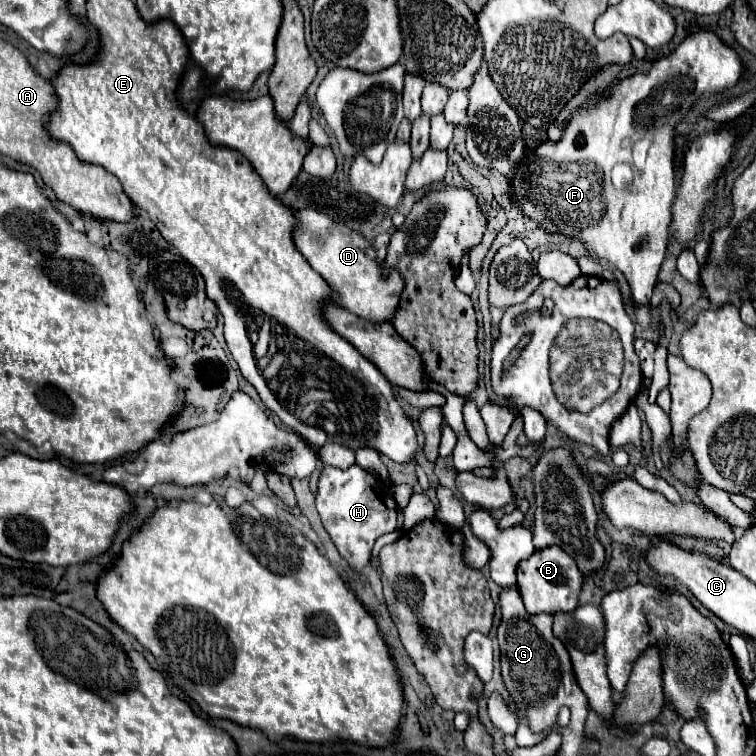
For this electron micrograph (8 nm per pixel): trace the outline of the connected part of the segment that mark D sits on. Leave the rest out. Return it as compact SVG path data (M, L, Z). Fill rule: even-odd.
M303 208L295 210L293 242L311 268L331 286L331 300L335 304L371 322L385 322L395 314L403 292L403 280L397 272L391 272L389 276L381 274L381 266L375 264L373 246L359 232L321 212Z

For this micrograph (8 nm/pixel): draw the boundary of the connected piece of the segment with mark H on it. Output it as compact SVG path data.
M353 464L349 470L339 470L333 466L323 466L319 484L317 484L317 512L325 530L329 532L333 544L337 546L339 554L349 562L351 570L361 572L371 558L371 548L375 540L387 532L395 530L397 522L397 502L393 500L393 492L387 486L385 502L377 492L379 480L363 470L361 466Z

